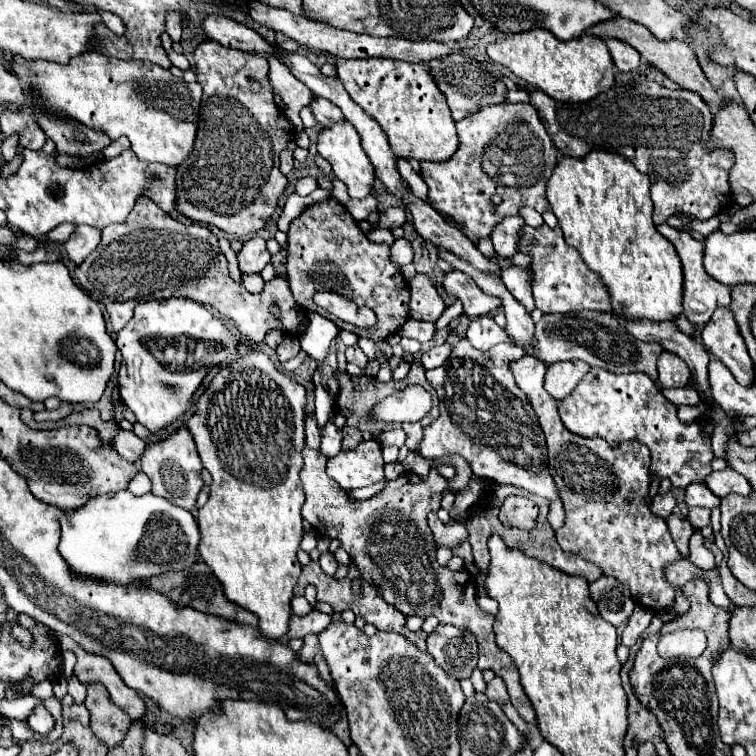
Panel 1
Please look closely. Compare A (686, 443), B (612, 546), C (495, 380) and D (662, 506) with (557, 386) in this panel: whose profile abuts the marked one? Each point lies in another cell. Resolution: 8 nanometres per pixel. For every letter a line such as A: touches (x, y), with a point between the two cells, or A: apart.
A: touches (576, 386)
B: touches (545, 388)
C: apart
D: apart

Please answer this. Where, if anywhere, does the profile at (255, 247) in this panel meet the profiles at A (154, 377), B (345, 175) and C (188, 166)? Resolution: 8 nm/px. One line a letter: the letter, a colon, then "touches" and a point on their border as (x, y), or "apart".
A: apart
B: apart
C: touches (250, 237)

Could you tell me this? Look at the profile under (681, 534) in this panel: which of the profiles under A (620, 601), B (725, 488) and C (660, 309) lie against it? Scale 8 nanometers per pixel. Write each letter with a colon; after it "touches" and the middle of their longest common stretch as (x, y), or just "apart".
A: apart
B: apart
C: apart

